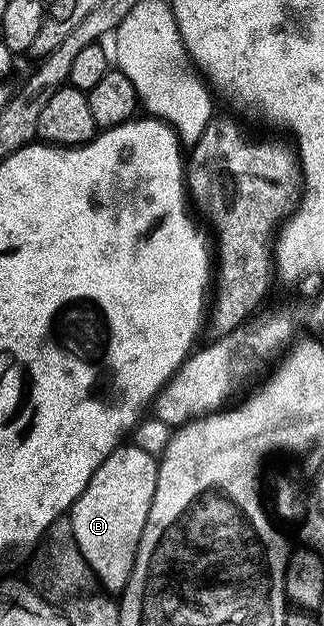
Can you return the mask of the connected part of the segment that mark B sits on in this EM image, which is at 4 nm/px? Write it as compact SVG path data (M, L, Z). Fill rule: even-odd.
M122 445L91 477L91 485L73 506L71 518L75 541L91 565L98 584L106 592L123 593L133 576L143 529L151 517L155 489L159 485L159 459L134 445Z

